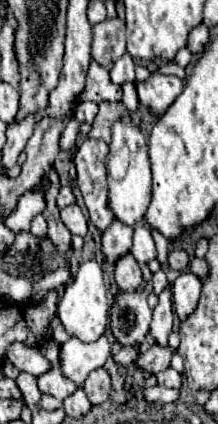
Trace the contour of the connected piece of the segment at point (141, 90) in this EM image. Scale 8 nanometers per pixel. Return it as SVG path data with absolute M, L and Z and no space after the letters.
M152 73L146 81L136 83L140 105L148 107L152 115L162 115L172 101L182 93L184 79L174 75L158 75Z

